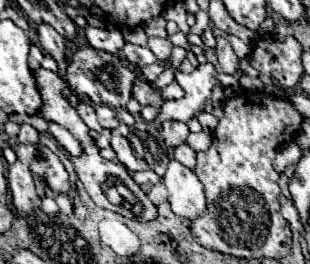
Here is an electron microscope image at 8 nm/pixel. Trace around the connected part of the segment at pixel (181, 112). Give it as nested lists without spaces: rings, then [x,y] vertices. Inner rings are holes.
[[[212,63],[200,65],[192,73],[176,73],[176,81],[184,89],[182,99],[168,99],[162,103],[160,113],[156,115],[154,121],[150,121],[152,127],[162,129],[164,121],[182,121],[188,123],[192,117],[196,117],[202,111],[212,113],[212,103],[210,103],[210,93],[212,87],[216,85],[216,69]]]

